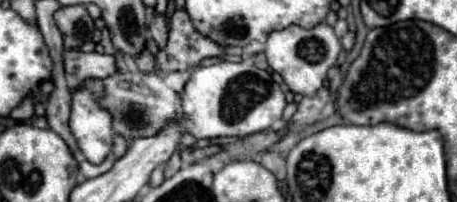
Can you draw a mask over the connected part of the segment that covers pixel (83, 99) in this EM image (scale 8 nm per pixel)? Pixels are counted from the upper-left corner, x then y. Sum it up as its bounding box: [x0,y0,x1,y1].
[70,89,112,163]

